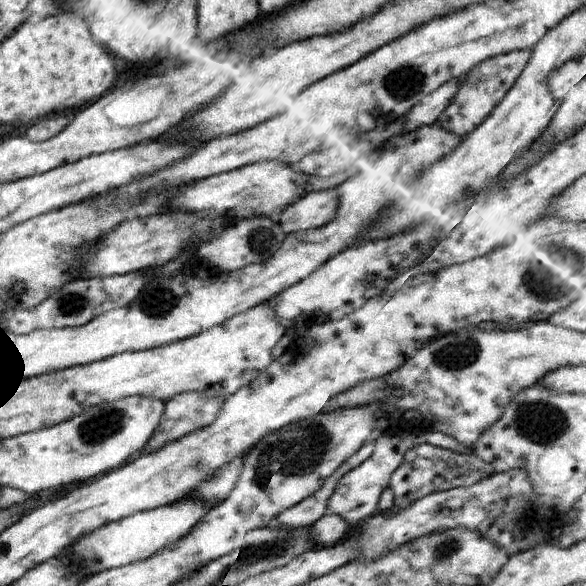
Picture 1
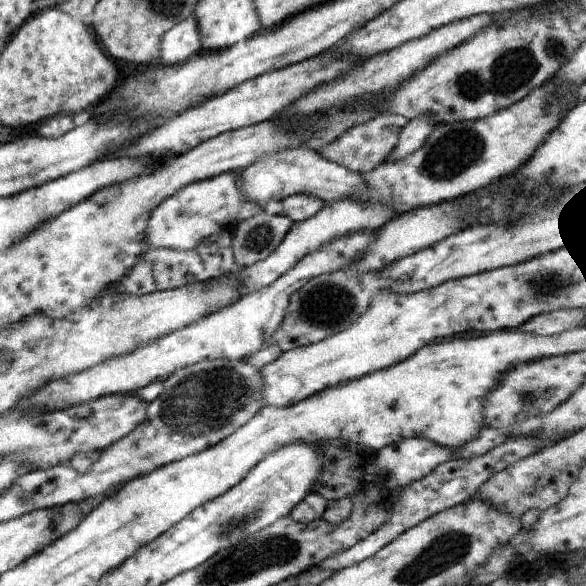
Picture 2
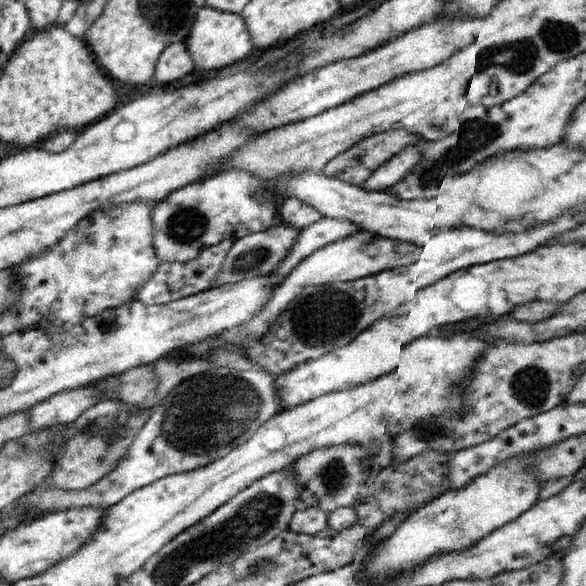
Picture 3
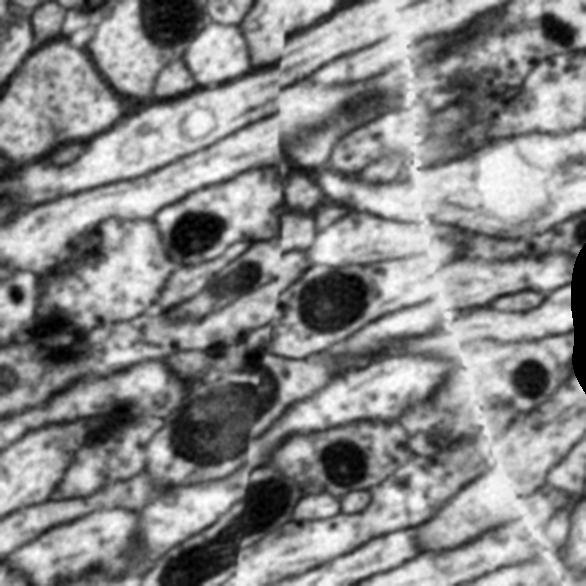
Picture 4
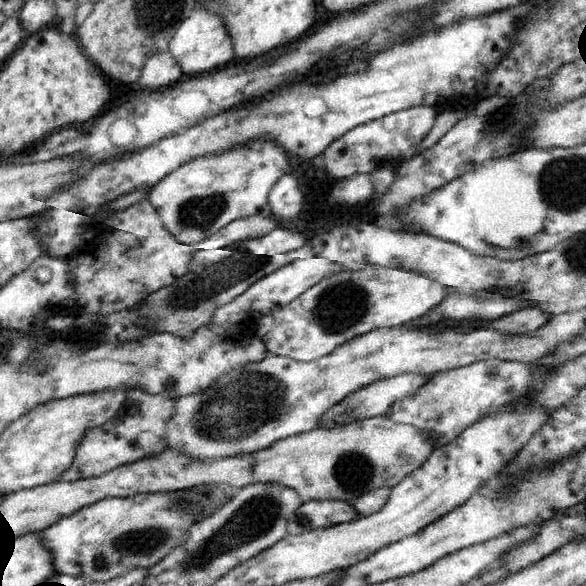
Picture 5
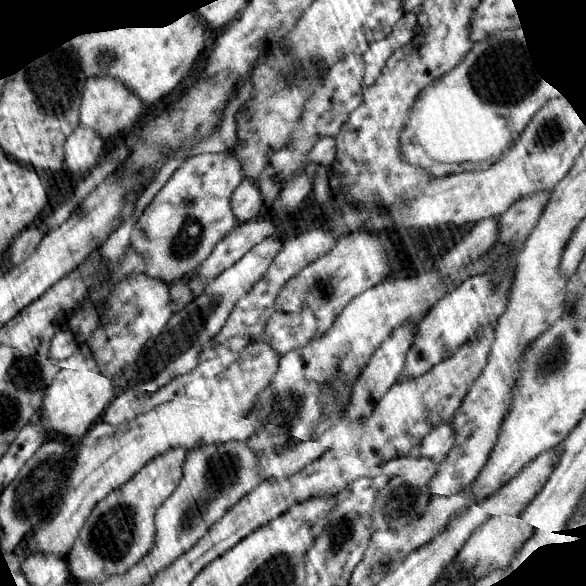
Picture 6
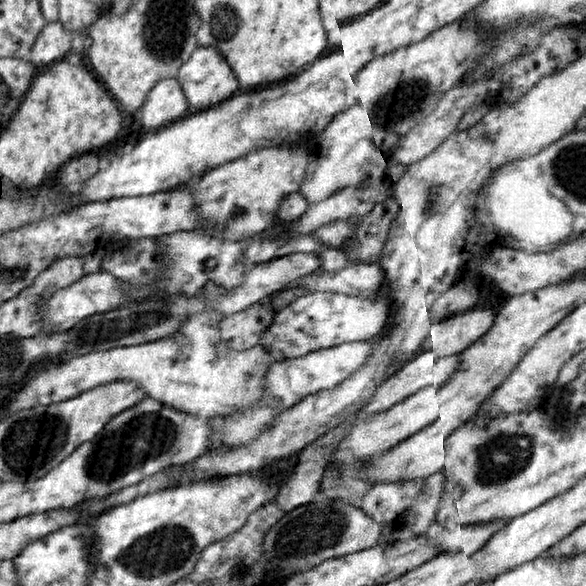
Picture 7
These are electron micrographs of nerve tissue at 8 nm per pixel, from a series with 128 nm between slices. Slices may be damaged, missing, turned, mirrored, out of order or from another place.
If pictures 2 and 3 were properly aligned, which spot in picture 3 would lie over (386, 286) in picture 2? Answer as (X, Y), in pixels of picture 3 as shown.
(383, 297)

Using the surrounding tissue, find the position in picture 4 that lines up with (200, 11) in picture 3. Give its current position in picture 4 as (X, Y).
(204, 19)

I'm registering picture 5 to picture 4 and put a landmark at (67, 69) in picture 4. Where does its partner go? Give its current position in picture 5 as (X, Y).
(57, 49)

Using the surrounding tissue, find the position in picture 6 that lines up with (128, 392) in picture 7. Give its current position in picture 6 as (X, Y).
(184, 444)

